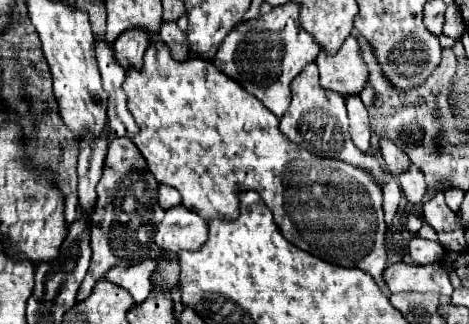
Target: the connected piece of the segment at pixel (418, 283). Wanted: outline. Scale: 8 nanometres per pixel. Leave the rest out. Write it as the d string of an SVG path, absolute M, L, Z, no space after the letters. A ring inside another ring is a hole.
M395 262L383 270L383 282L389 294L437 292L443 296L443 302L447 302L453 292L449 274L441 264L409 266L407 262Z

